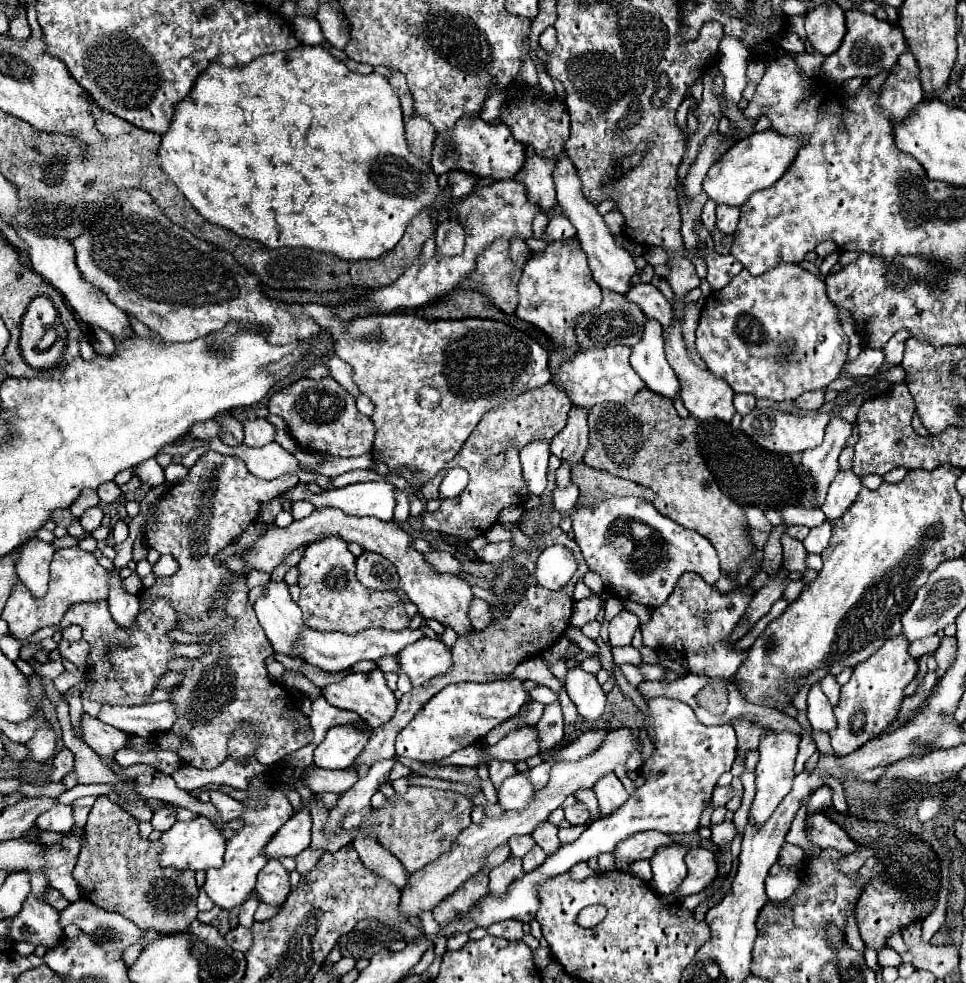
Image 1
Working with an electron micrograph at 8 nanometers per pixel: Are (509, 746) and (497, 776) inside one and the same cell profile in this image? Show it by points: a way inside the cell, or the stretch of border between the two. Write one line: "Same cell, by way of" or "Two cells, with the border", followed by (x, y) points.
Two cells, with the border (488, 765), (489, 760), (492, 757), (496, 758), (497, 760), (515, 763)

